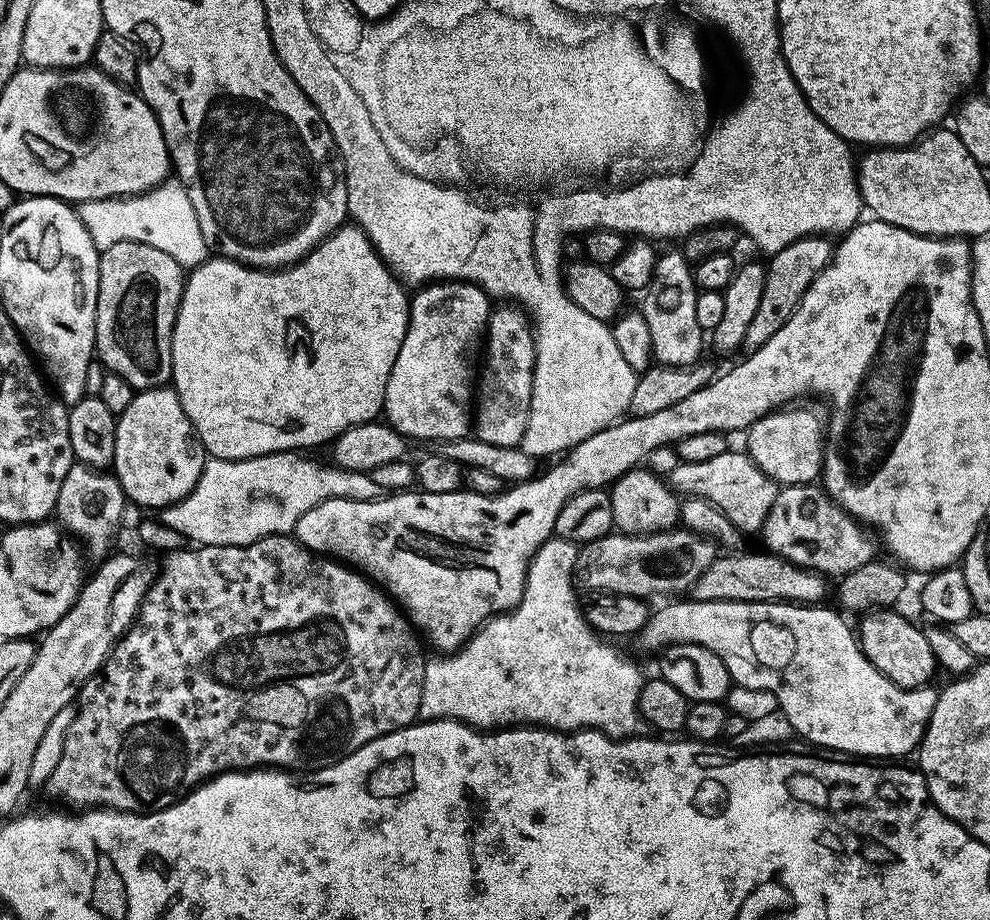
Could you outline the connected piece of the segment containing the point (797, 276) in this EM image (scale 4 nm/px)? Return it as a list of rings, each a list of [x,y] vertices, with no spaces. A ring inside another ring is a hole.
[[[803,236],[798,238],[798,242],[790,242],[790,246],[782,246],[782,250],[767,257],[764,270],[766,283],[762,285],[758,310],[746,329],[743,347],[745,353],[756,352],[766,346],[766,342],[770,342],[770,338],[774,338],[774,334],[778,334],[778,330],[790,322],[806,290],[810,290],[810,282],[814,282],[814,278],[818,278],[818,274],[822,274],[822,270],[832,261],[833,251],[833,241],[827,236]]]

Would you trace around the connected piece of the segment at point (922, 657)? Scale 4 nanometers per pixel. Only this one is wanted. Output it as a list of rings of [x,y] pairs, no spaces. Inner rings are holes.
[[[873,610],[863,613],[859,617],[858,643],[866,658],[890,682],[900,688],[922,688],[929,683],[928,680],[935,672],[938,665],[930,645],[924,637],[924,628],[915,628],[904,616],[899,616],[896,610]]]

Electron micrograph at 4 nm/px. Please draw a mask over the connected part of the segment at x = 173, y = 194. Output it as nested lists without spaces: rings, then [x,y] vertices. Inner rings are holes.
[[[169,178],[158,187],[148,192],[139,192],[137,196],[115,196],[105,200],[86,200],[79,205],[80,221],[90,234],[94,246],[101,250],[110,246],[118,246],[118,242],[142,242],[154,246],[154,250],[162,250],[174,258],[180,267],[191,270],[209,259],[208,243],[202,238],[202,230],[198,227],[198,214],[194,214],[194,206],[190,206],[190,194],[186,194],[179,179]]]

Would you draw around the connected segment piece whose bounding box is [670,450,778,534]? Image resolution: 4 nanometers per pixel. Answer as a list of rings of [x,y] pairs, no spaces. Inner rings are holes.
[[[729,450],[707,462],[682,462],[672,471],[670,484],[681,497],[697,496],[714,502],[742,534],[759,533],[763,529],[778,491],[776,481],[768,477],[744,450]]]

